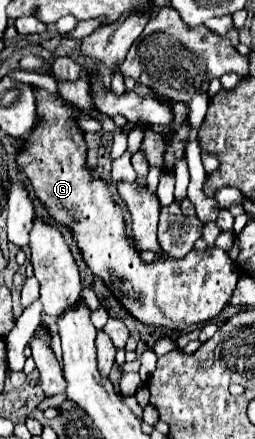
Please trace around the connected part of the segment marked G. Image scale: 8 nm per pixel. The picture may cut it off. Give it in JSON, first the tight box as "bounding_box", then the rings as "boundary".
{"bounding_box":[16,86,238,332],"boundary":[[[34,86],[34,90],[36,90],[36,104],[40,110],[40,118],[44,118],[44,122],[40,122],[40,126],[36,126],[36,130],[32,130],[32,134],[26,138],[22,150],[16,154],[16,164],[18,164],[18,170],[24,172],[26,178],[30,180],[34,196],[48,208],[50,218],[56,224],[72,230],[88,270],[106,284],[106,288],[114,294],[114,298],[124,306],[124,310],[132,318],[146,324],[148,328],[182,332],[194,324],[214,320],[220,314],[220,310],[228,304],[238,282],[238,270],[236,266],[232,266],[232,260],[228,258],[228,254],[212,246],[206,252],[192,250],[182,260],[174,260],[166,256],[166,258],[156,258],[152,264],[142,262],[140,252],[128,240],[126,220],[124,220],[120,204],[112,198],[108,184],[100,180],[100,176],[96,176],[86,166],[88,146],[84,142],[84,132],[76,120],[76,106],[64,100],[62,96],[52,96],[50,92],[38,86]]]}

